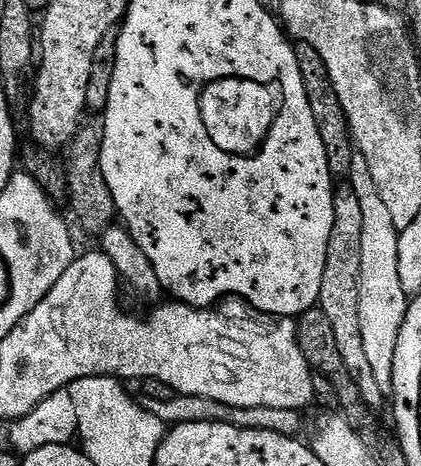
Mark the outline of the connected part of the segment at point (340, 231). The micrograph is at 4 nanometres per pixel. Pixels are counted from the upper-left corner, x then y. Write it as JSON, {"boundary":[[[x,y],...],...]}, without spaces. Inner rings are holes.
{"boundary":[[[342,183],[335,188],[334,191],[334,222],[332,223],[332,235],[328,235],[328,255],[324,259],[324,283],[320,283],[320,295],[318,296],[317,308],[324,311],[324,315],[328,315],[328,323],[332,327],[332,335],[336,335],[336,351],[340,351],[340,359],[344,359],[344,367],[348,367],[348,375],[352,377],[352,383],[356,383],[356,387],[360,391],[362,400],[366,402],[371,410],[377,411],[384,401],[384,394],[380,391],[376,378],[372,375],[372,367],[368,364],[368,359],[364,352],[364,339],[360,335],[360,242],[364,236],[364,215],[360,211],[360,199],[356,199],[356,191],[349,183]]]}

